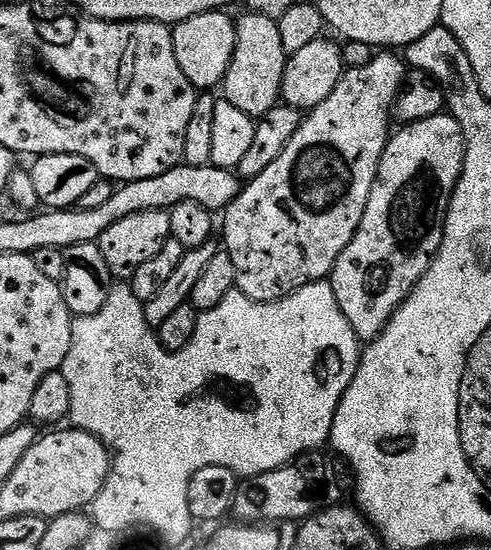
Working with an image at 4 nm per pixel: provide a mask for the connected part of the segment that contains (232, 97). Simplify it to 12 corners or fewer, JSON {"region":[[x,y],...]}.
{"region":[[236,20],[222,96],[259,118],[281,103],[289,53],[280,25]]}

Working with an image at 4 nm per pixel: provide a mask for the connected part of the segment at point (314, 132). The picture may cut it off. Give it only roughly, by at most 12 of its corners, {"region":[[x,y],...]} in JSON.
{"region":[[405,61],[349,67],[223,209],[235,291],[327,281]]}

